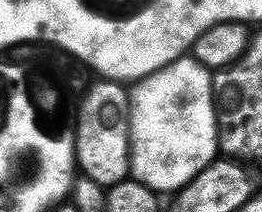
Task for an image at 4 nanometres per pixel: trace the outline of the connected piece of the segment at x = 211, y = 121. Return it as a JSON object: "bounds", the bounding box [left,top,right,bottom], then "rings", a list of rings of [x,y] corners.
{"bounds":[129,59,221,195],"rings":[[[180,59],[174,61],[172,65],[166,65],[160,73],[155,73],[151,77],[144,77],[130,90],[129,93],[129,136],[131,139],[131,163],[129,173],[134,180],[137,180],[142,185],[147,185],[150,189],[155,190],[156,194],[164,195],[163,193],[178,194],[180,191],[188,188],[191,182],[196,180],[207,168],[211,165],[211,160],[216,156],[220,156],[221,150],[219,147],[219,123],[217,120],[217,108],[215,109],[215,101],[211,98],[213,94],[213,77],[208,70],[204,69],[198,61],[194,59]]]}

